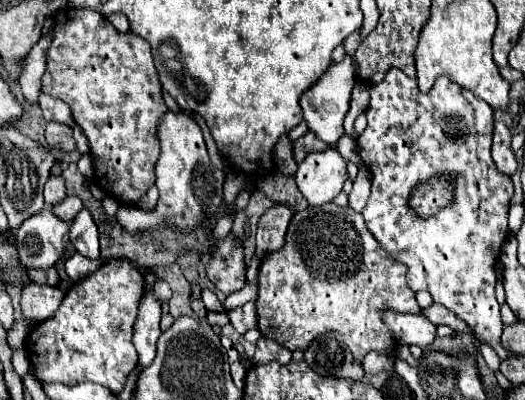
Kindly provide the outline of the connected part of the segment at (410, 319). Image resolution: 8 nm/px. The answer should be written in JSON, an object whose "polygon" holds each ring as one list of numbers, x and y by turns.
{"polygon":[[383,311,383,319,393,331,393,337,407,345,419,345,421,349,429,349,435,339,435,325,425,315,409,315,409,313,395,313]]}

